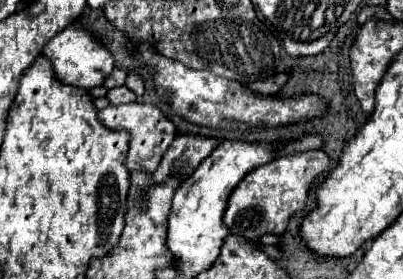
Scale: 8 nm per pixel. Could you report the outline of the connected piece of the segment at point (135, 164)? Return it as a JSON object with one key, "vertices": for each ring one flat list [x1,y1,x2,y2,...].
{"vertices":[[122,104,122,106,108,106,98,112,98,118,112,130,128,130,130,132,130,150,126,158,128,170,146,170,154,172,162,160,162,154,168,150,172,140,176,138,176,124,168,120,162,110,154,104]]}

